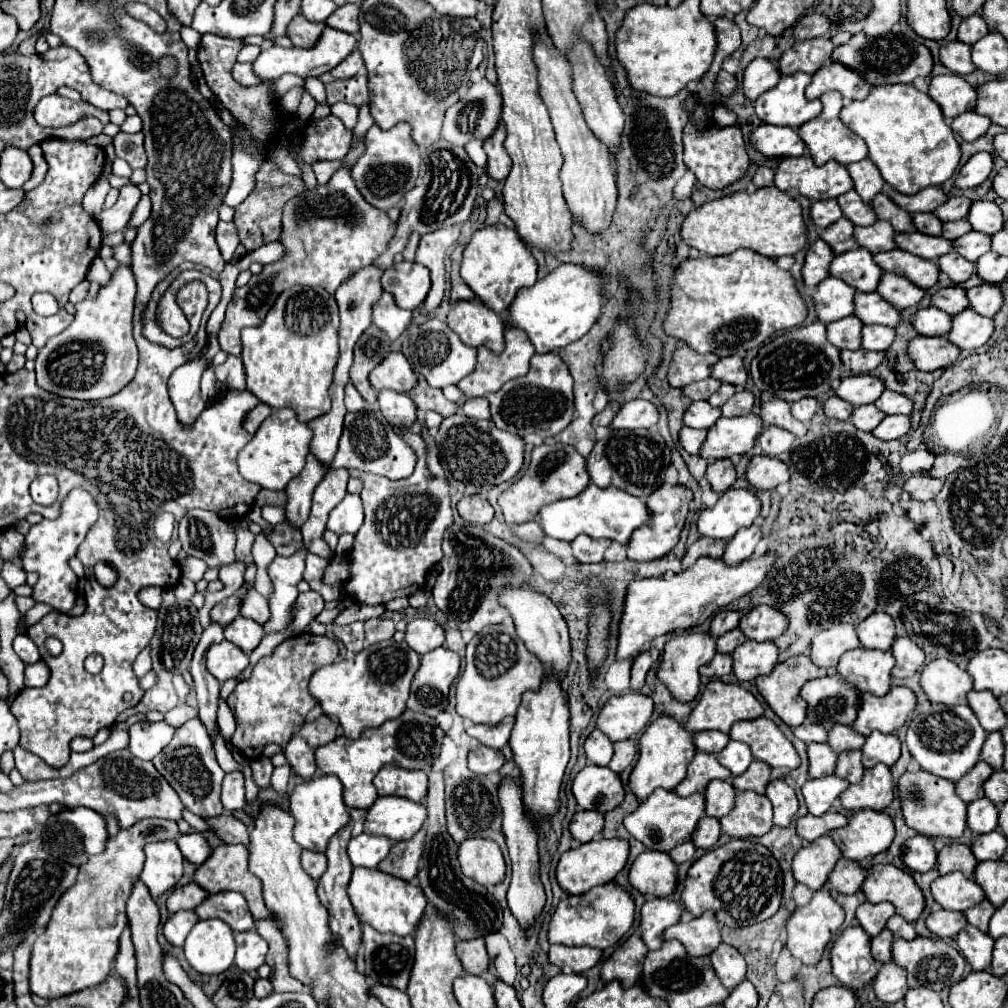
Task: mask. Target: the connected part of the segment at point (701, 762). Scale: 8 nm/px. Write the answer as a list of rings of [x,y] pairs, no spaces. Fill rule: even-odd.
[[[696,753],[692,763],[688,765],[688,775],[676,787],[676,793],[680,797],[688,797],[692,793],[704,793],[710,781],[714,781],[714,779],[730,781],[730,777],[732,777],[732,773],[718,763],[716,755]]]

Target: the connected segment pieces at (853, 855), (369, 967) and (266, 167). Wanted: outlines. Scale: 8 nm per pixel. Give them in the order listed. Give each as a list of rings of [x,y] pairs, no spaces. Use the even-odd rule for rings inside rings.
[[[864,809],[856,811],[846,827],[830,831],[830,837],[846,859],[862,863],[888,849],[894,839],[894,823],[884,813]]]
[[[362,925],[362,933],[366,975],[378,983],[404,991],[414,961],[414,939],[378,933],[370,925]]]
[[[264,157],[260,171],[256,173],[256,185],[254,191],[242,201],[242,205],[236,207],[236,215],[233,222],[236,223],[238,229],[238,237],[240,243],[248,249],[254,251],[270,241],[278,241],[280,233],[282,233],[282,211],[284,205],[302,193],[302,179],[294,177],[294,175],[286,175],[278,169],[278,165],[272,161],[272,157]]]

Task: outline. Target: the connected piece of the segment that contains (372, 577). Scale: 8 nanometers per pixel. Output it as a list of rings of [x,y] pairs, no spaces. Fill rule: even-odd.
[[[406,431],[402,433],[402,439],[414,449],[418,455],[416,469],[410,477],[390,481],[378,475],[364,475],[354,471],[364,481],[362,489],[362,501],[364,501],[364,523],[356,533],[354,545],[348,553],[348,563],[350,563],[350,579],[344,583],[344,595],[350,599],[364,603],[364,605],[384,605],[396,597],[408,595],[410,587],[422,587],[426,583],[428,571],[442,559],[442,539],[444,531],[452,525],[452,509],[450,509],[450,485],[442,479],[436,479],[430,475],[426,467],[426,443],[420,435]]]

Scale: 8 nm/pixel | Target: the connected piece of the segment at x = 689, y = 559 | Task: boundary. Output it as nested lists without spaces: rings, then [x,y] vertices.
[[[700,537],[696,543],[688,547],[686,555],[682,557],[682,567],[692,567],[700,557],[720,559],[724,553],[724,545],[728,545],[728,541],[714,541],[710,537]]]

